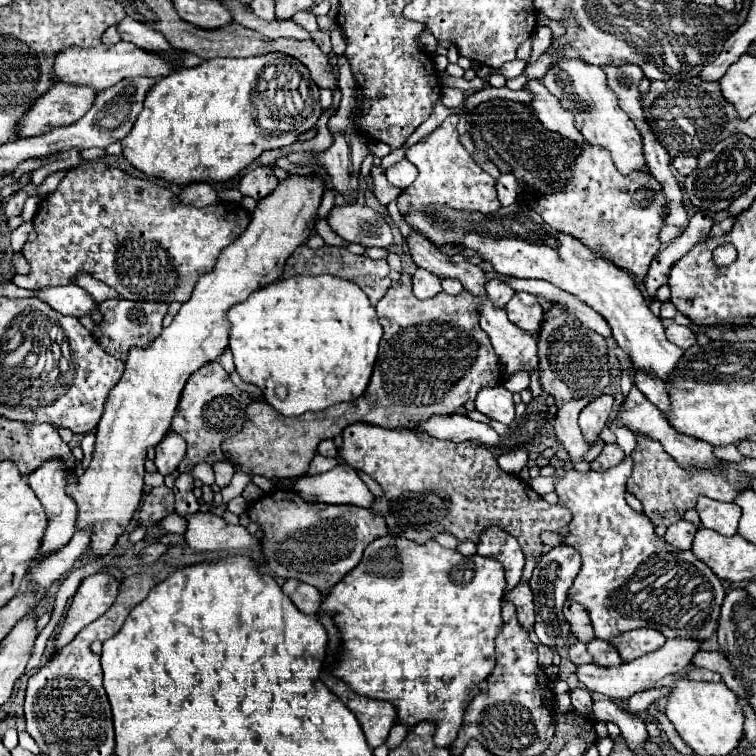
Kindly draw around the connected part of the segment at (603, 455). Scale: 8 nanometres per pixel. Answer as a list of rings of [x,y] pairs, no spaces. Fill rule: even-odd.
[[[606,444],[604,450],[600,452],[600,456],[590,464],[592,470],[604,470],[604,468],[612,468],[616,464],[620,464],[624,460],[624,452],[618,444]]]

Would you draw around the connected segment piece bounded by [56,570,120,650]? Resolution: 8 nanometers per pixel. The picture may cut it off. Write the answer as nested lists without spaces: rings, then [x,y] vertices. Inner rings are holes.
[[[102,570],[82,580],[78,592],[72,598],[72,606],[66,614],[64,626],[56,636],[56,650],[68,644],[84,626],[100,618],[116,600],[120,580]]]

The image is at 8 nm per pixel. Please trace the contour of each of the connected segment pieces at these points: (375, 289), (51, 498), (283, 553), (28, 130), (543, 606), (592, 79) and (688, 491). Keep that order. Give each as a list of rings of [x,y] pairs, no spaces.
[[[300,244],[294,250],[294,254],[286,260],[284,278],[296,276],[296,274],[334,274],[334,276],[340,276],[340,278],[346,278],[346,280],[358,284],[366,292],[370,302],[376,304],[392,282],[388,278],[388,272],[390,272],[390,266],[386,264],[386,260],[372,260],[368,256],[356,256],[356,254],[348,252],[346,248],[338,248],[338,246],[324,246],[318,250],[312,250],[306,244]]]
[[[52,458],[46,460],[40,468],[36,468],[32,474],[26,476],[28,484],[32,486],[32,490],[36,492],[36,496],[40,498],[40,502],[46,508],[46,516],[48,516],[48,528],[42,540],[42,548],[38,552],[38,556],[44,556],[44,552],[48,552],[48,548],[62,548],[64,544],[68,544],[68,540],[72,538],[72,532],[76,532],[76,516],[78,516],[78,506],[76,502],[66,494],[66,484],[68,484],[68,468],[60,458]]]
[[[276,490],[272,494],[266,494],[264,498],[250,504],[248,514],[250,514],[250,520],[254,520],[262,526],[264,538],[268,540],[268,544],[264,544],[262,552],[266,556],[270,574],[278,576],[278,578],[298,578],[302,582],[308,582],[308,584],[316,586],[320,592],[330,590],[350,570],[354,570],[358,566],[358,562],[362,560],[364,548],[370,542],[374,542],[380,536],[386,536],[384,518],[380,514],[372,512],[370,508],[304,502],[294,490]]]
[[[56,82],[40,100],[28,110],[20,122],[20,136],[40,136],[58,126],[68,126],[80,120],[94,104],[96,90],[82,84]]]
[[[556,546],[552,548],[548,554],[542,554],[534,574],[530,578],[530,588],[534,592],[534,612],[536,612],[536,636],[542,644],[546,644],[548,648],[566,648],[570,646],[572,640],[572,632],[570,632],[570,624],[562,614],[564,602],[568,600],[568,590],[576,578],[576,574],[580,572],[580,554],[570,548],[570,546]]]
[[[550,44],[546,50],[550,56],[556,56],[556,62],[552,68],[548,68],[548,76],[542,78],[542,84],[560,100],[566,110],[574,112],[574,126],[580,130],[588,144],[596,144],[612,152],[614,164],[620,168],[620,172],[648,170],[642,156],[642,136],[628,114],[620,110],[618,98],[608,86],[606,72],[600,66],[586,64],[582,58],[560,58],[558,50],[560,46],[556,44]]]
[[[634,432],[634,436],[636,436],[636,448],[632,452],[634,468],[632,468],[632,476],[628,478],[628,492],[642,502],[644,514],[652,520],[654,526],[658,524],[670,526],[682,520],[684,512],[696,506],[698,496],[708,496],[720,502],[732,502],[740,492],[752,488],[752,476],[748,472],[738,470],[738,464],[734,462],[724,460],[716,470],[700,468],[700,466],[682,468],[672,456],[664,452],[664,448],[656,440],[640,432]]]

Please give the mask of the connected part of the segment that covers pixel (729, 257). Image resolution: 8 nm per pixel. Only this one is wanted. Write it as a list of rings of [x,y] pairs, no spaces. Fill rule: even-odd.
[[[722,244],[714,250],[714,262],[716,266],[728,266],[736,260],[736,248],[734,244]]]

